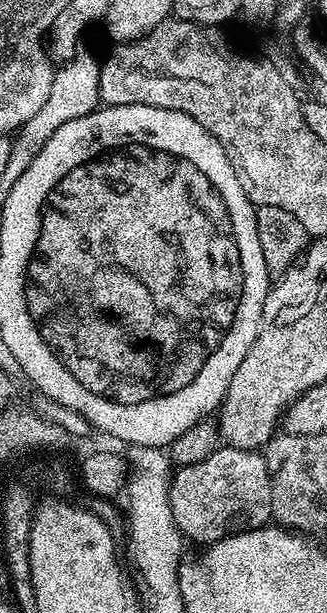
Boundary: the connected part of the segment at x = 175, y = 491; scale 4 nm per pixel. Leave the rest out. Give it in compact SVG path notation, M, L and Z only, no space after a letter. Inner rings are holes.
M227 445L217 447L206 461L198 461L198 465L186 465L179 468L171 476L169 485L170 511L177 529L185 540L207 545L217 543L231 535L243 531L257 531L260 527L269 526L272 519L272 498L270 497L270 473L259 450L247 451Z

